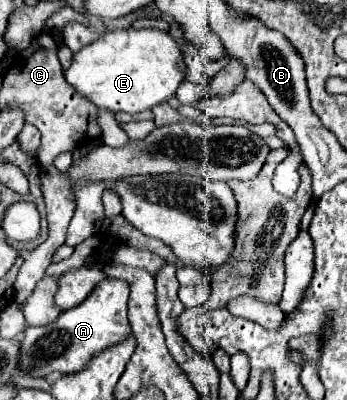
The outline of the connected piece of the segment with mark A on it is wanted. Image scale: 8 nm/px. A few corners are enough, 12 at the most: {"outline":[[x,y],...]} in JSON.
{"outline":[[106,279],[84,303],[24,327],[18,371],[72,375],[132,335],[130,287]]}

